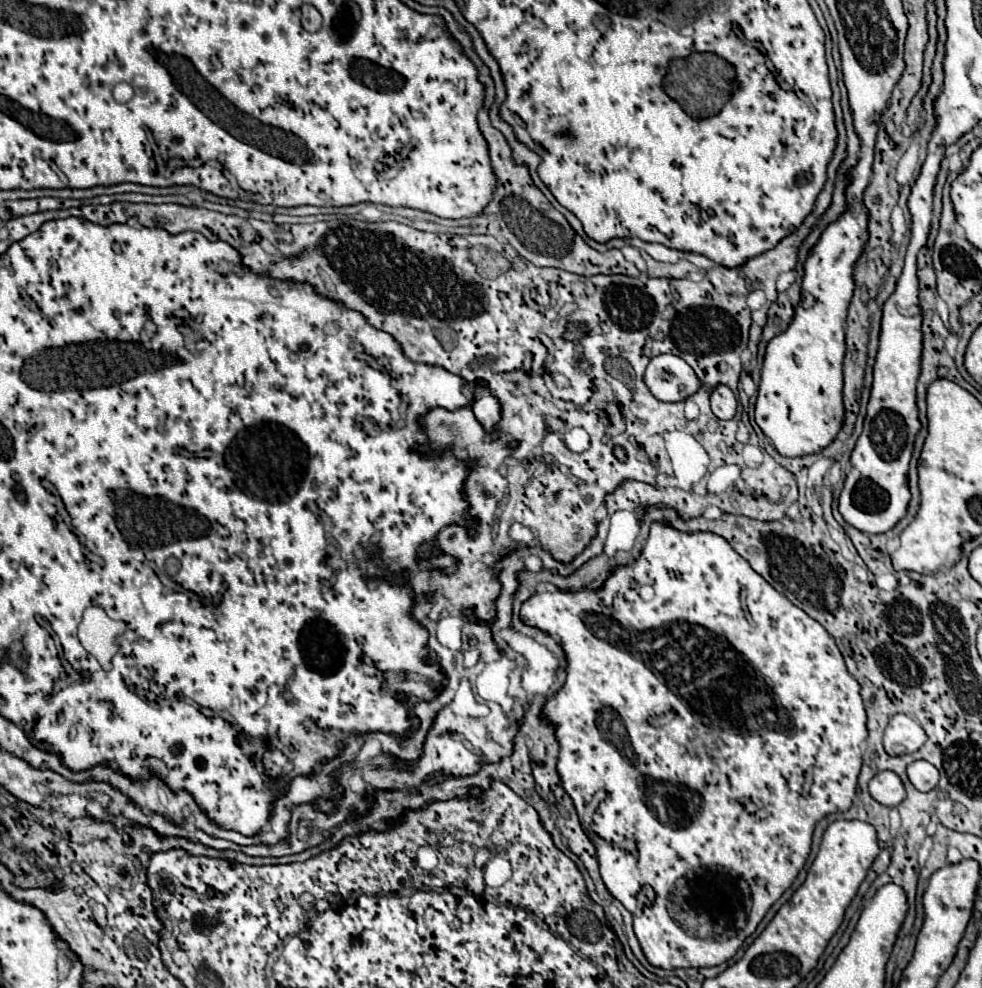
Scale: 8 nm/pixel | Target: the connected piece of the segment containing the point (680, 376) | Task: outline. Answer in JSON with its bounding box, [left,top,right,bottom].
[644,354,702,402]

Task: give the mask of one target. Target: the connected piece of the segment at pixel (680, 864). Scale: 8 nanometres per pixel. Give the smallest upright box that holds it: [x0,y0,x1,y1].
[520,522,868,970]

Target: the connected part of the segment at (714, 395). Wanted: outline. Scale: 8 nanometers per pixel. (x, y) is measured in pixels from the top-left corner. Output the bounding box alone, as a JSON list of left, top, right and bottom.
[710,384,738,420]

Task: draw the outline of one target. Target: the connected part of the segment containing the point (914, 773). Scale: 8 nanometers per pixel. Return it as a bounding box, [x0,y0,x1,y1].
[908,760,938,792]

